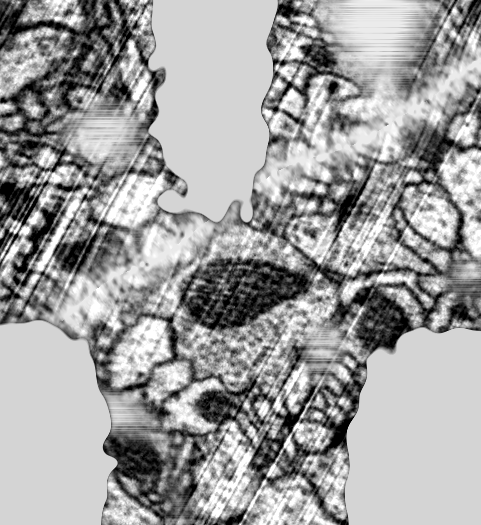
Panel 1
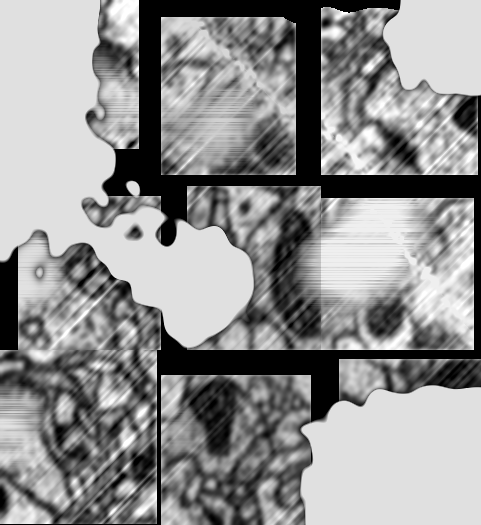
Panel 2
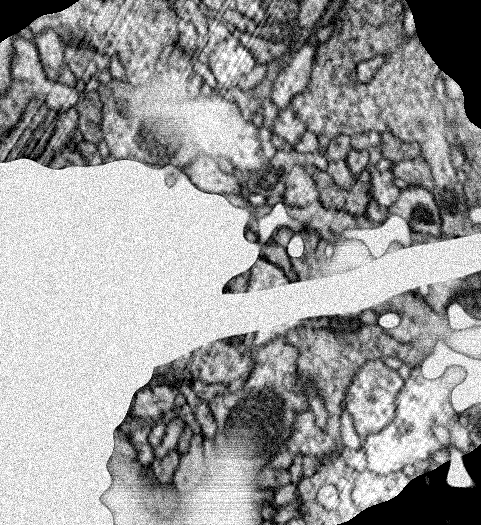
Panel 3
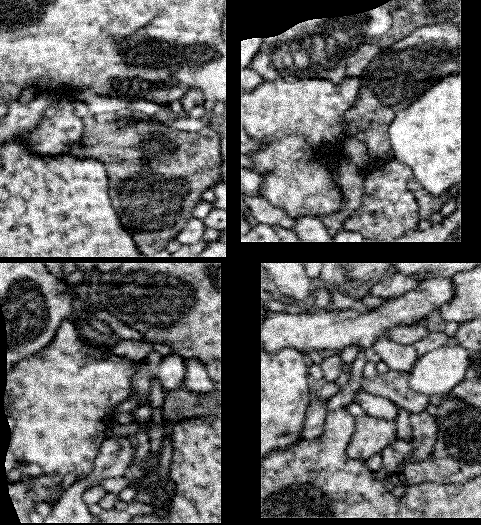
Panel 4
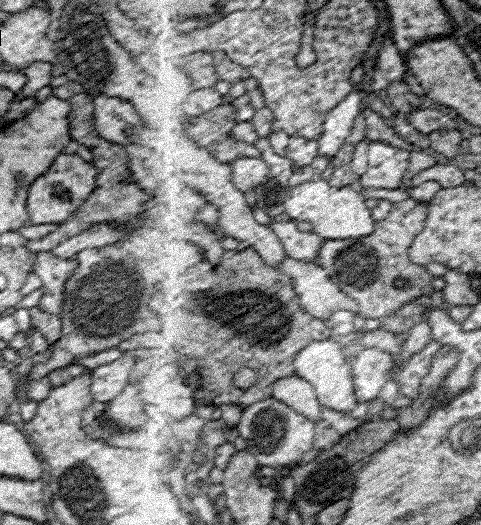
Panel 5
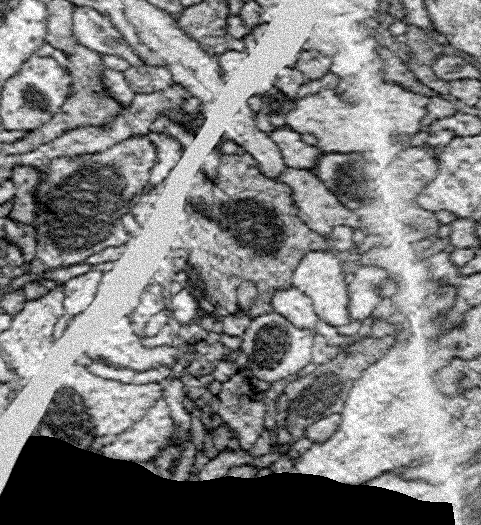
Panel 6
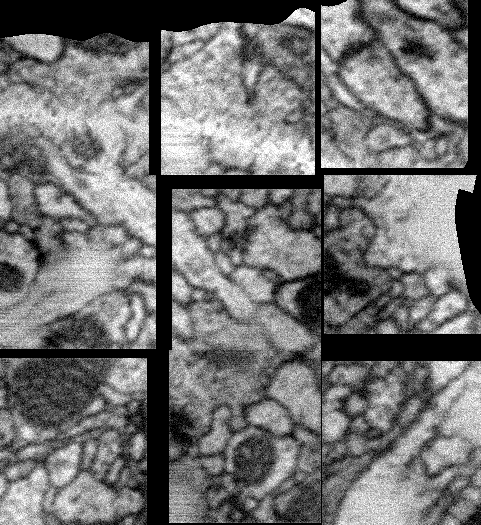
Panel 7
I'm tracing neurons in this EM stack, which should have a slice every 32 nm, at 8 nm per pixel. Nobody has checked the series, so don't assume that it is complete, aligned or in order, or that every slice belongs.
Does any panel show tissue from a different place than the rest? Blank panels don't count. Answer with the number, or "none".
4

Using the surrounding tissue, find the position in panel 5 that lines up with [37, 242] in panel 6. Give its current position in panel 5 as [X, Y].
[60, 331]

